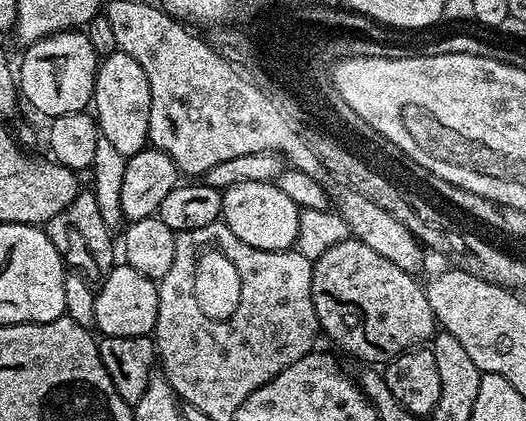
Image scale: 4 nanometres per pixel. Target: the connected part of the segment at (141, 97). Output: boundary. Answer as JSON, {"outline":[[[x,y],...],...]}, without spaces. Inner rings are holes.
{"outline":[[[118,50],[98,63],[91,108],[95,113],[99,135],[114,144],[119,154],[128,158],[143,151],[149,144],[151,82],[147,82],[143,66],[139,66],[131,54]]]}

